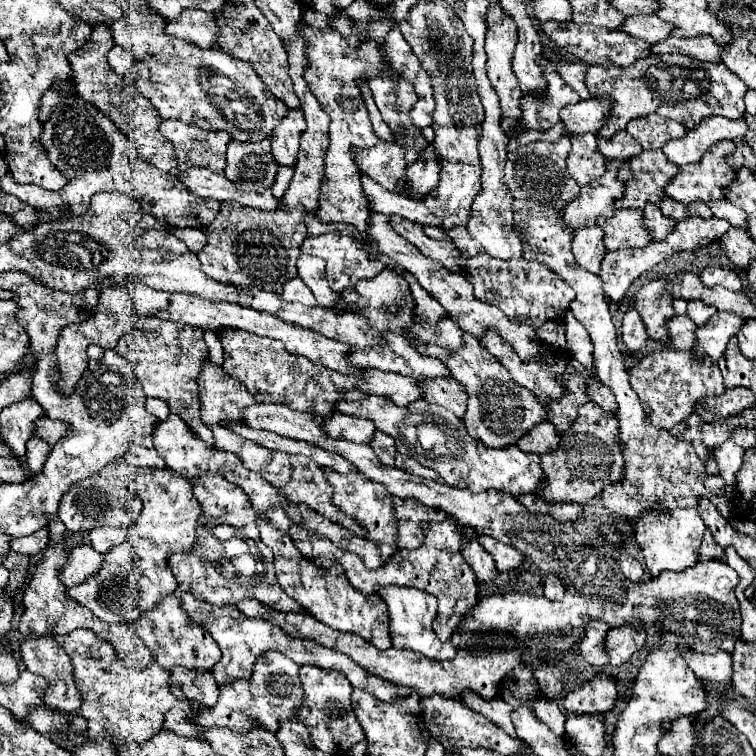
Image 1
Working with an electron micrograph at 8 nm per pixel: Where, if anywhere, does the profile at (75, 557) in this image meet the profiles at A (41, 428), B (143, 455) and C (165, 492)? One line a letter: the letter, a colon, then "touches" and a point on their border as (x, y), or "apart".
A: apart
B: apart
C: touches (90, 575)

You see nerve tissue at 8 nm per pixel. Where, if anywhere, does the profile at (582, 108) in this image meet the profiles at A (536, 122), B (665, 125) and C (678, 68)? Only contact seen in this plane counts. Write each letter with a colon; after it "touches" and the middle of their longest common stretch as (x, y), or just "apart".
A: touches (564, 107)
B: apart
C: touches (608, 111)

